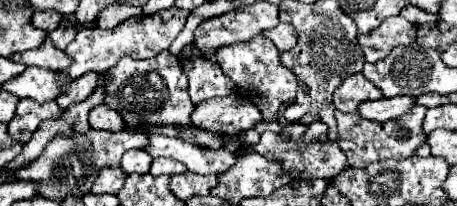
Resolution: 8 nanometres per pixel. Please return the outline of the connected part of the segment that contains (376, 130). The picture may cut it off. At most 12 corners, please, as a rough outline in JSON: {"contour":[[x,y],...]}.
{"contour":[[424,105],[374,123],[336,111],[350,167],[406,159],[426,143]]}

